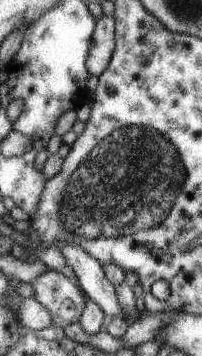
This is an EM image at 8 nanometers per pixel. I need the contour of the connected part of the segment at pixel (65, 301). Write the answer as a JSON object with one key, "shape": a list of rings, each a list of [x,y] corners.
{"shape":[[[48,269],[31,284],[35,291],[33,298],[50,310],[54,317],[53,324],[66,328],[78,321],[86,307],[87,298],[73,280]]]}

